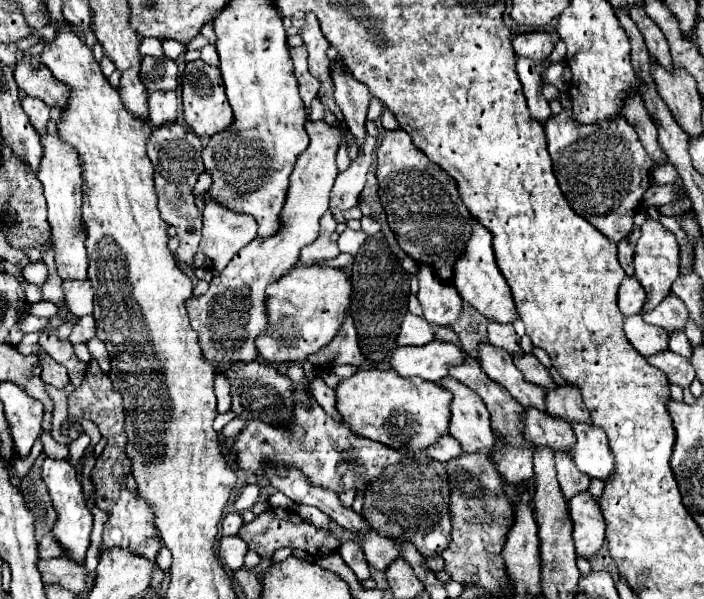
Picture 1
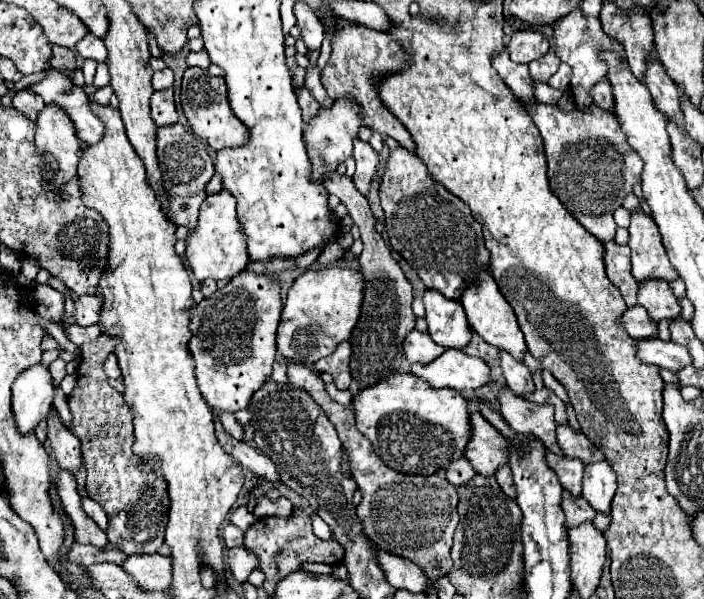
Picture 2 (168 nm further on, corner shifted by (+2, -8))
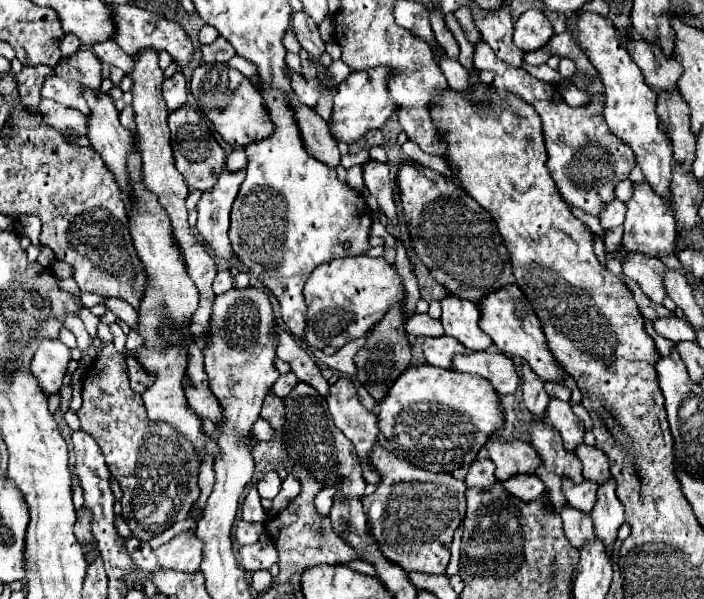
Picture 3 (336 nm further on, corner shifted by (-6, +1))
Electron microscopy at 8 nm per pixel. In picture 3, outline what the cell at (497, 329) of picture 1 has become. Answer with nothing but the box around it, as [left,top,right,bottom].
[522,363,548,419]

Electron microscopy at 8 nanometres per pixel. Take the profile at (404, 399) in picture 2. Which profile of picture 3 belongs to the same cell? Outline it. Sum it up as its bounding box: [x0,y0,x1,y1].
[378,365,504,473]

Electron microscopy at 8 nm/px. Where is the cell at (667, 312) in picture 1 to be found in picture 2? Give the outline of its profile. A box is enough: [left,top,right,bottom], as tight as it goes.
[638,278,680,322]

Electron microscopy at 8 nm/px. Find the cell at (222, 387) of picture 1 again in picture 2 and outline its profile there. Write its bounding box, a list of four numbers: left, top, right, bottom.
[218,412,244,440]

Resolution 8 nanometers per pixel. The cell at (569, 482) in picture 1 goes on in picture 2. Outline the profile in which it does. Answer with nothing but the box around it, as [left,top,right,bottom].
[562,496,596,528]

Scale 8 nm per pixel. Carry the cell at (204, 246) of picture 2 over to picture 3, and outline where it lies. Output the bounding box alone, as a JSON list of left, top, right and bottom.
[196,171,246,261]

